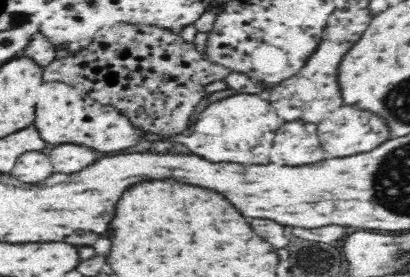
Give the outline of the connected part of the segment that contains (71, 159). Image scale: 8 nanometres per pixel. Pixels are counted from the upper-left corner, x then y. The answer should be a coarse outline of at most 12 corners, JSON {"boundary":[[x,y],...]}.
{"boundary":[[79,144],[47,148],[54,172],[74,174],[96,162],[94,149]]}

